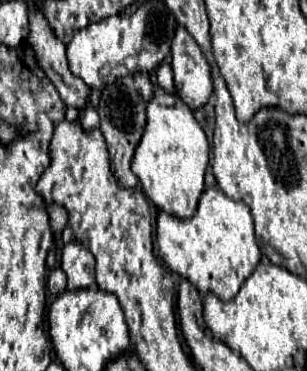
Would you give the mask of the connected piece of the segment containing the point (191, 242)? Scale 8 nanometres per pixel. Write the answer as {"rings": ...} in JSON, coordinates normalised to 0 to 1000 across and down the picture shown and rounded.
{"rings":[[[671,504],[658,515],[645,563],[619,590],[521,569],[508,585],[505,639],[531,709],[547,709],[567,736],[612,752],[658,795],[704,790],[730,811],[769,795],[853,693],[827,639],[814,558],[736,531],[710,504]]]}

